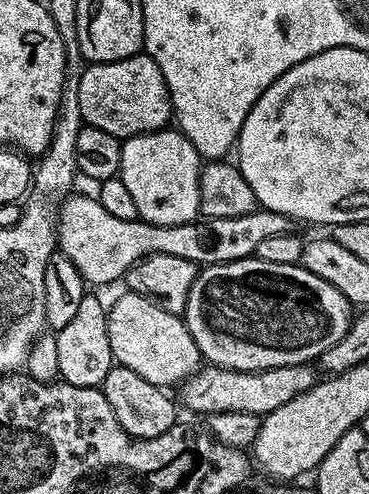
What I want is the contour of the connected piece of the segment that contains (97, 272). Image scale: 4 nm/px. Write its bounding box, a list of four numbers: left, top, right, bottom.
[55,193,293,284]

